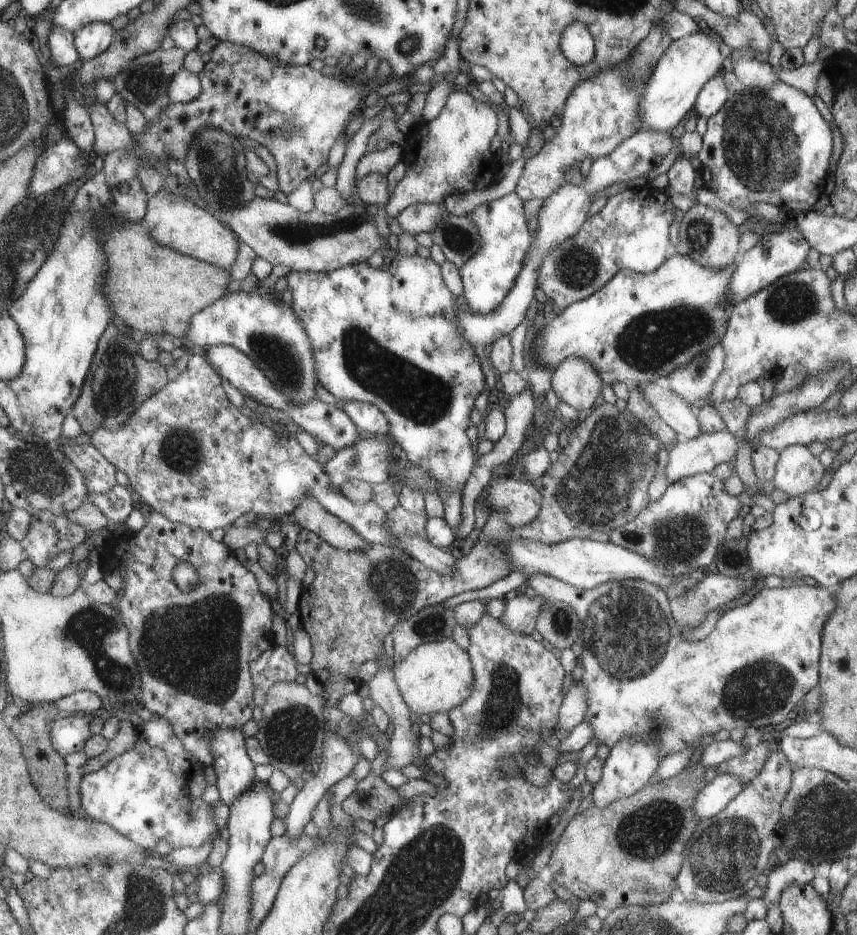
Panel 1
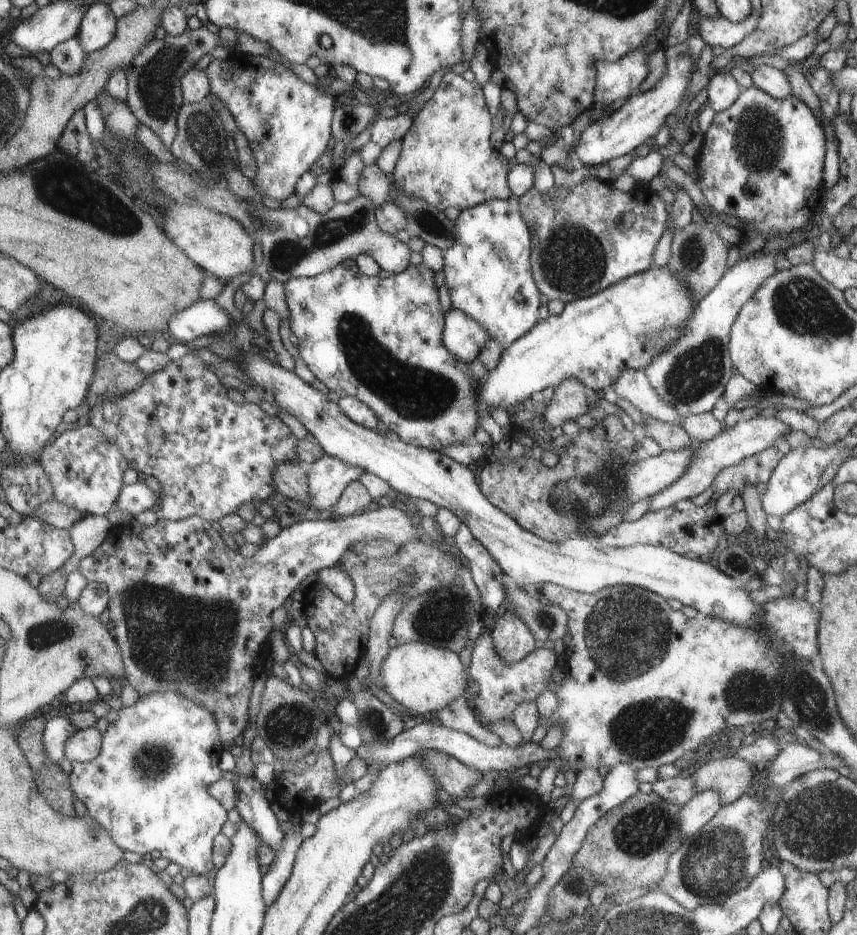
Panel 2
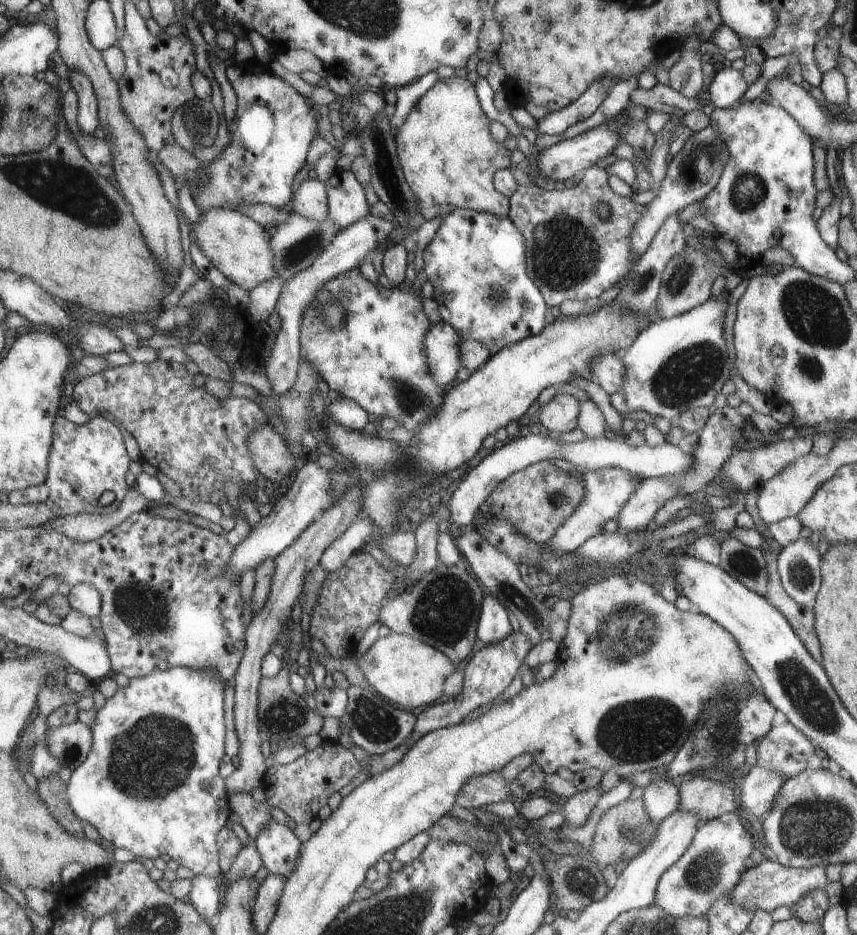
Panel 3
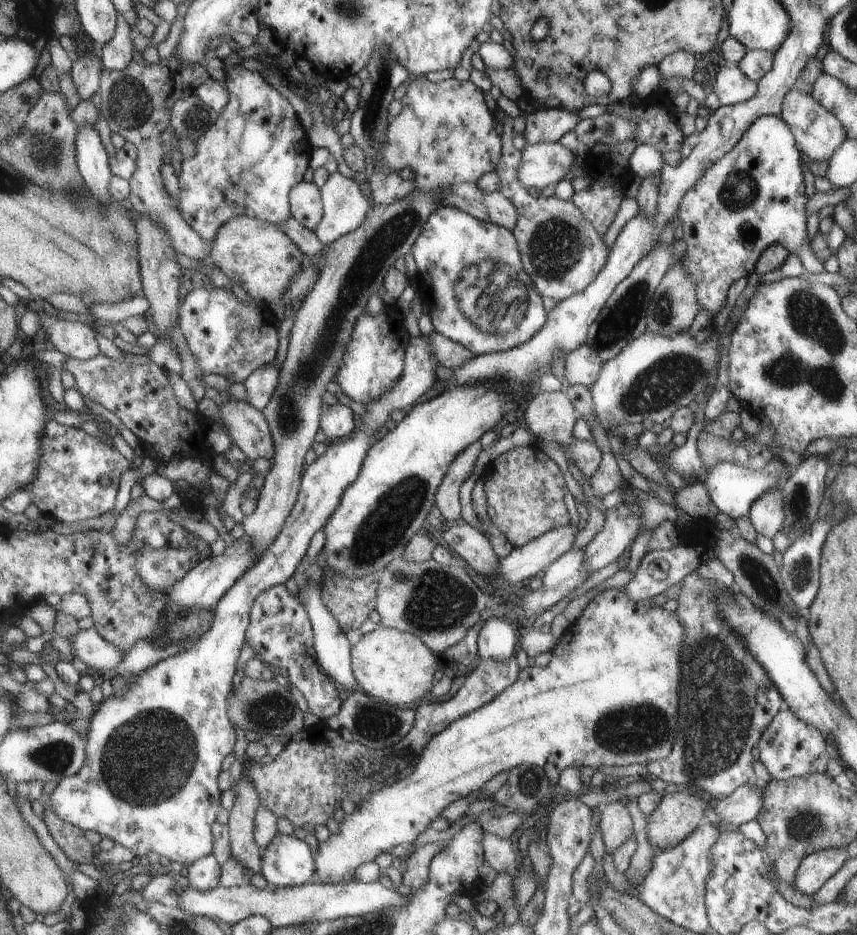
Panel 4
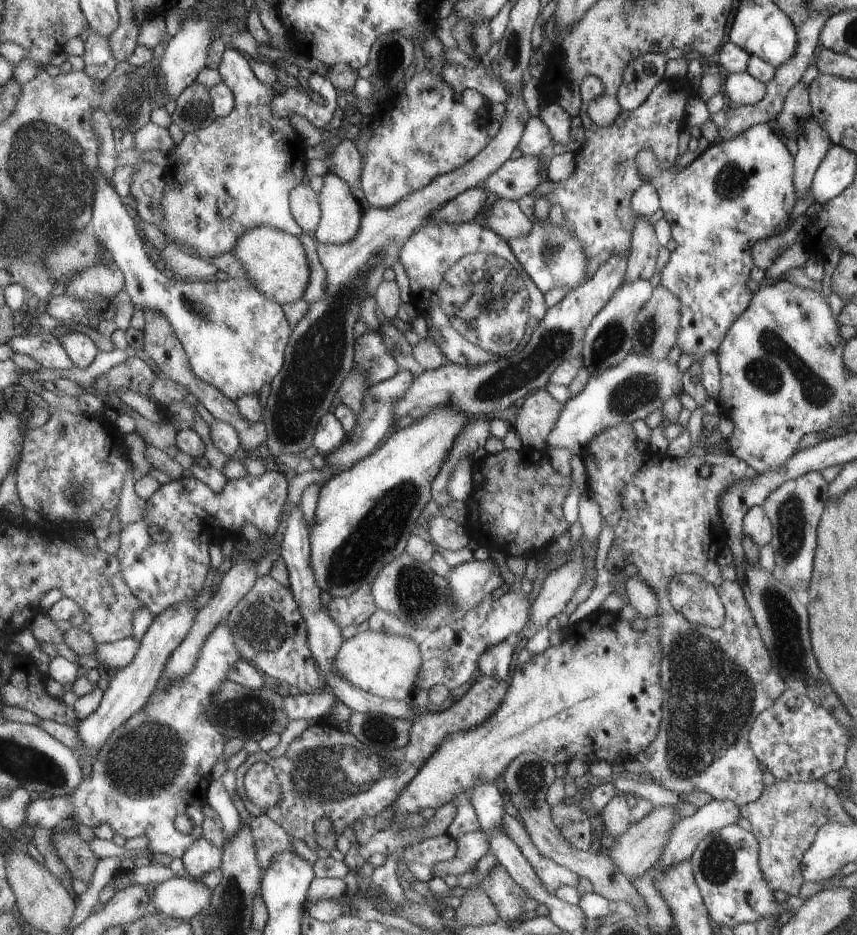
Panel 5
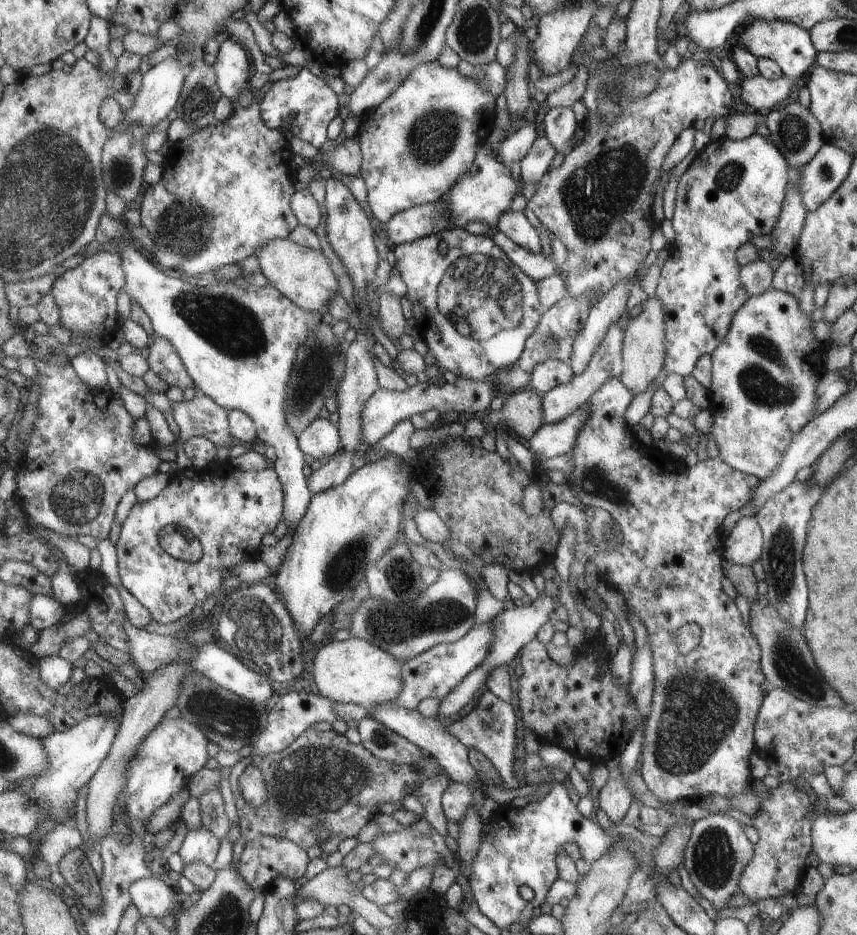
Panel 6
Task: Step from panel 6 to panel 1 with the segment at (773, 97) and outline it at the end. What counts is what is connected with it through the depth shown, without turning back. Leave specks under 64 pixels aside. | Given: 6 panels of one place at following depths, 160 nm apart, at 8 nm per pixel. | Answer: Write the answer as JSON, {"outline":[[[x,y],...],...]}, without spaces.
{"outline":[[[716,73],[705,82],[703,89],[696,98],[695,110],[699,117],[709,119],[716,114],[728,101],[728,88],[723,73]]]}

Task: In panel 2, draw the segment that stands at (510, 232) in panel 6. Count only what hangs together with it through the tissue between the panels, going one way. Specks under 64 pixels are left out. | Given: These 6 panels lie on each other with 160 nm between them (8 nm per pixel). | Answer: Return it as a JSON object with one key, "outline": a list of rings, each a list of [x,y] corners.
{"outline":[[[445,73],[401,138],[399,157],[392,173],[395,190],[399,187],[405,194],[417,196],[441,211],[448,206],[462,210],[471,209],[483,202],[507,200],[511,196],[507,182],[508,160],[489,144],[489,134],[491,116],[483,102],[481,88],[475,81],[465,82],[460,75]]]}

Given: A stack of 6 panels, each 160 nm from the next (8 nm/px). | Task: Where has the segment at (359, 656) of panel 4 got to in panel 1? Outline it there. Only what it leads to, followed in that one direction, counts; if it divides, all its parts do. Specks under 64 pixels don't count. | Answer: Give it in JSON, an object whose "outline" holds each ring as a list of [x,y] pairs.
{"outline":[[[439,640],[418,645],[399,662],[393,662],[392,674],[405,705],[418,715],[447,713],[461,705],[472,692],[472,661],[463,648],[451,640]]]}

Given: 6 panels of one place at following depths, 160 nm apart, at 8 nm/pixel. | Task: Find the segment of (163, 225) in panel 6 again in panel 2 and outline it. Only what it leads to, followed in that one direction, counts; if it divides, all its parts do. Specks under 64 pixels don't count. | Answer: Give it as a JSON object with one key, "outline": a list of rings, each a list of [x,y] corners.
{"outline":[[[231,53],[226,60],[213,59],[206,70],[211,82],[210,94],[217,103],[220,102],[222,106],[229,108],[236,121],[236,129],[249,140],[249,148],[253,151],[253,160],[257,168],[255,176],[251,179],[253,188],[259,194],[275,200],[287,200],[296,192],[301,176],[310,172],[313,163],[327,152],[331,142],[334,115],[342,100],[327,89],[321,92],[318,85],[307,84],[295,72],[267,56]]]}

